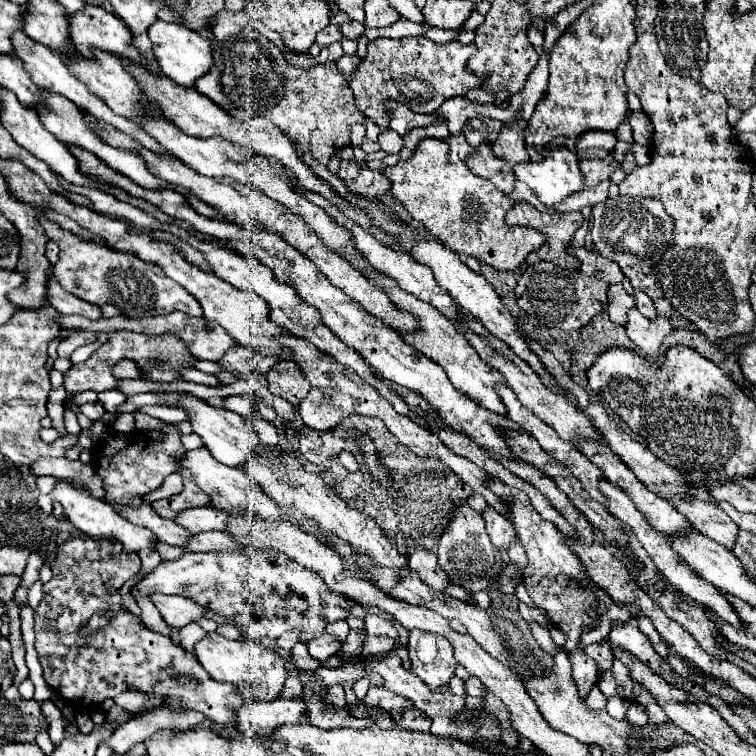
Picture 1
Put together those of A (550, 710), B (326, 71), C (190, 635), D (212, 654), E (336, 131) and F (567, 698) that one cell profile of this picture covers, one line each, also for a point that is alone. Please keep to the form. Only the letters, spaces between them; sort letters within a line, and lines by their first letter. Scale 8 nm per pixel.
A F
B E
C
D

